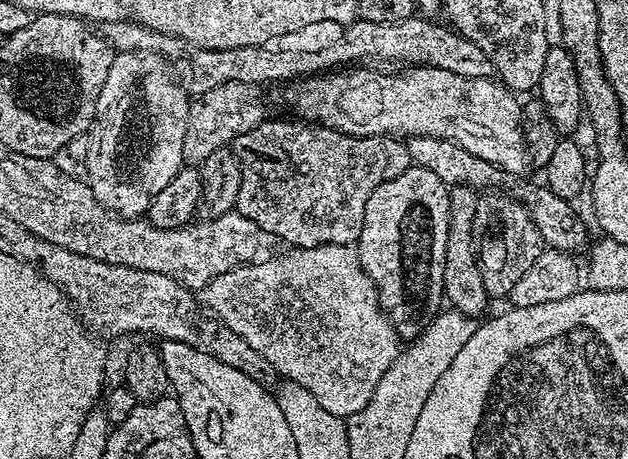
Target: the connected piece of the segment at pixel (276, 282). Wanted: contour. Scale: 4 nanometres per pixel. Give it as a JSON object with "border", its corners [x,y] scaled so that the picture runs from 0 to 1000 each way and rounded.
{"border":[[[567,534],[489,536],[455,542],[455,553],[428,562],[424,571],[404,566],[376,580],[355,601],[342,601],[336,619],[318,634],[317,649],[328,675],[342,684],[368,723],[381,723],[424,791],[449,817],[449,826],[489,845],[535,911],[556,913],[591,871],[597,837],[610,828],[610,810],[623,802],[635,769],[635,730],[613,688],[600,651],[600,630],[575,580]]]}

